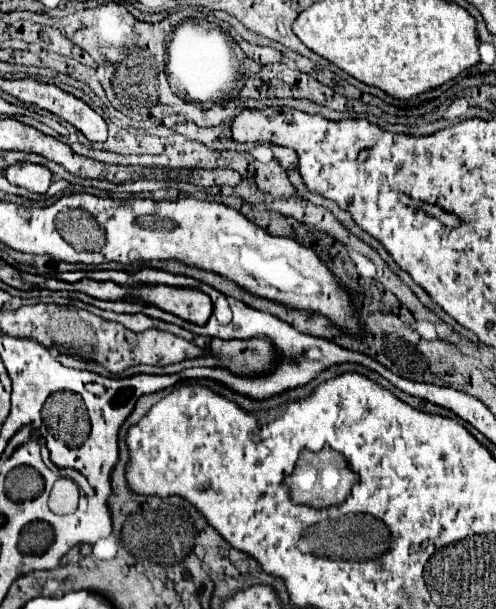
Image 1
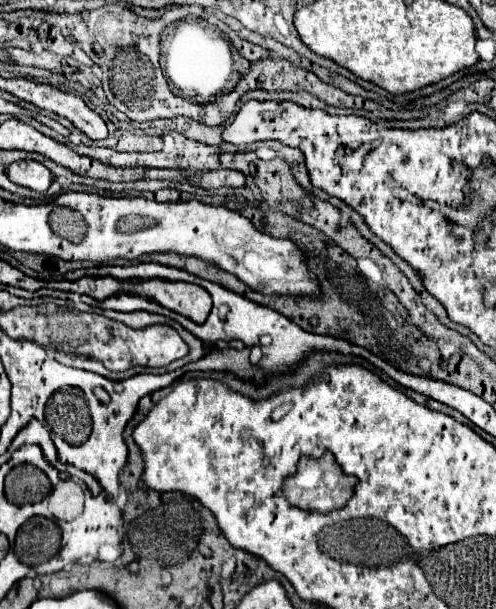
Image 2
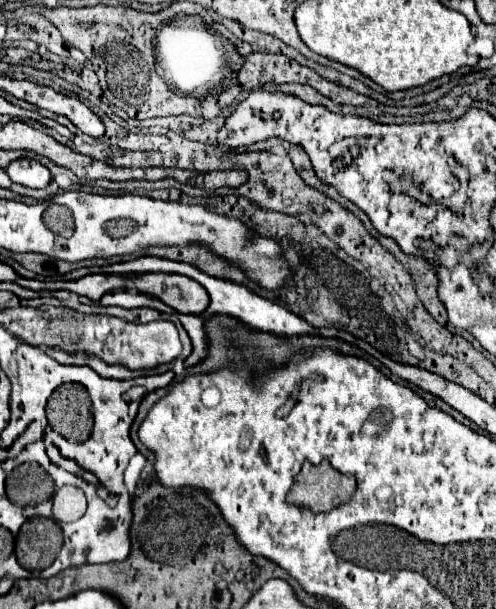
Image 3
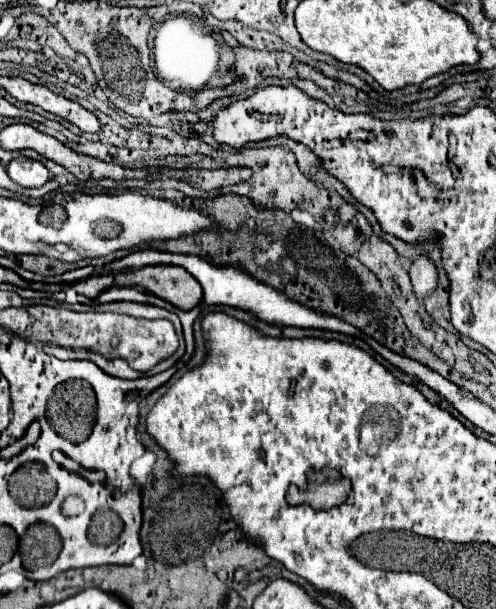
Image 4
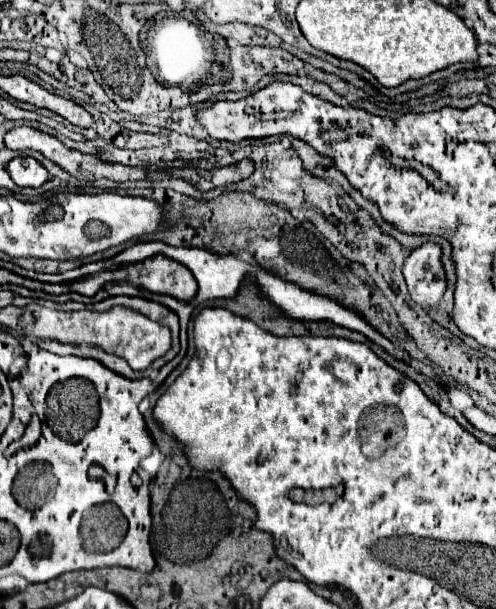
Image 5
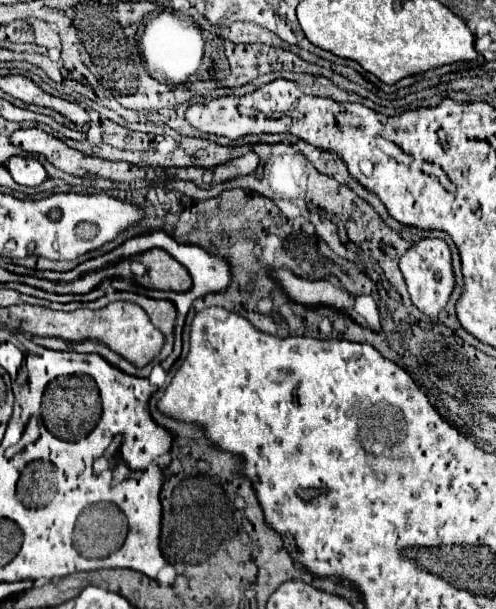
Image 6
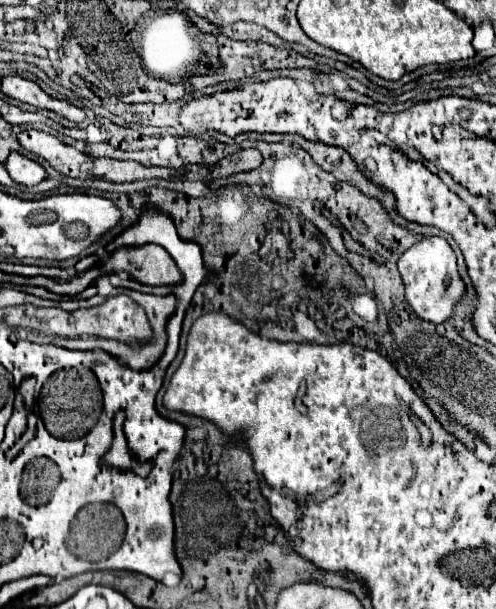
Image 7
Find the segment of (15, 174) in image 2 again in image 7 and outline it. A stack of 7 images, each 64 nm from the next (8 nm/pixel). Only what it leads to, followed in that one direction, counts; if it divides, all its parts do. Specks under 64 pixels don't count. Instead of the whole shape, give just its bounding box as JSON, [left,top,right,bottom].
[6,152,46,186]

